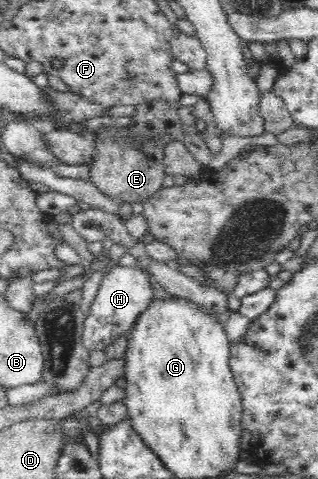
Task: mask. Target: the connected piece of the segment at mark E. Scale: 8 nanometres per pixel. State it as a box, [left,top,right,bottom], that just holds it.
[89,100,185,203]

